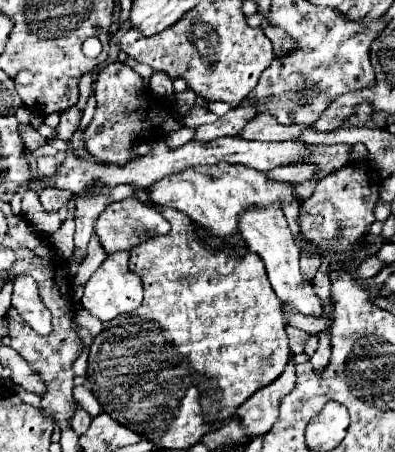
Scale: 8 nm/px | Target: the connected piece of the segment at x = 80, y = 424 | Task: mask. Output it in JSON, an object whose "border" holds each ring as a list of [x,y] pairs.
{"border":[[[77,410],[75,416],[73,416],[73,420],[71,420],[71,424],[73,424],[73,430],[81,436],[81,434],[87,432],[87,428],[91,424],[91,416],[85,410]]]}

